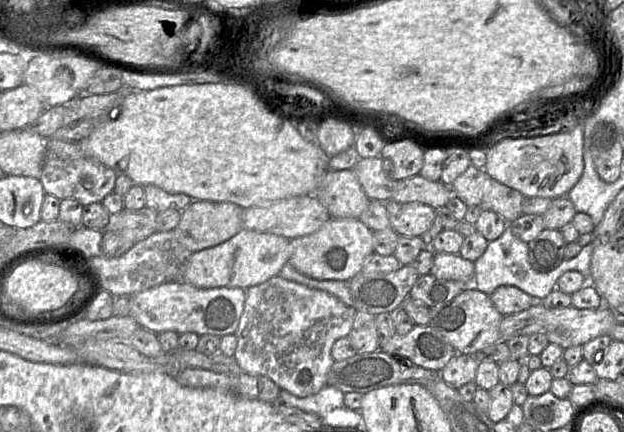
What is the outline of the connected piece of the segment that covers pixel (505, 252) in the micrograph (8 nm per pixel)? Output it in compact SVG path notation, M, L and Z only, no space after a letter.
M508 224L503 234L496 240L489 242L485 252L474 262L474 277L469 285L489 296L500 286L515 286L534 297L536 301L546 301L557 287L558 279L567 271L579 271L589 282L592 255L593 244L587 244L573 259L565 259L550 272L537 273L529 263L528 243L518 238L511 225Z

